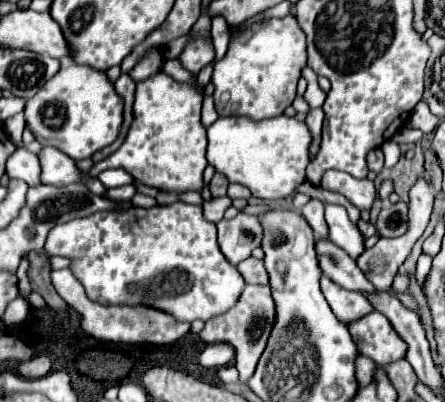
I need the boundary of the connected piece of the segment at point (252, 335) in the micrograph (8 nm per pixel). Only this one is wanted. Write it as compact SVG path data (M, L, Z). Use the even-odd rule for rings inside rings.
M246 285L242 291L238 303L232 307L232 311L214 317L206 323L200 337L204 343L230 343L236 349L236 369L240 373L240 381L248 381L256 369L256 363L266 347L270 329L274 325L274 301L270 295L270 287L266 285Z

